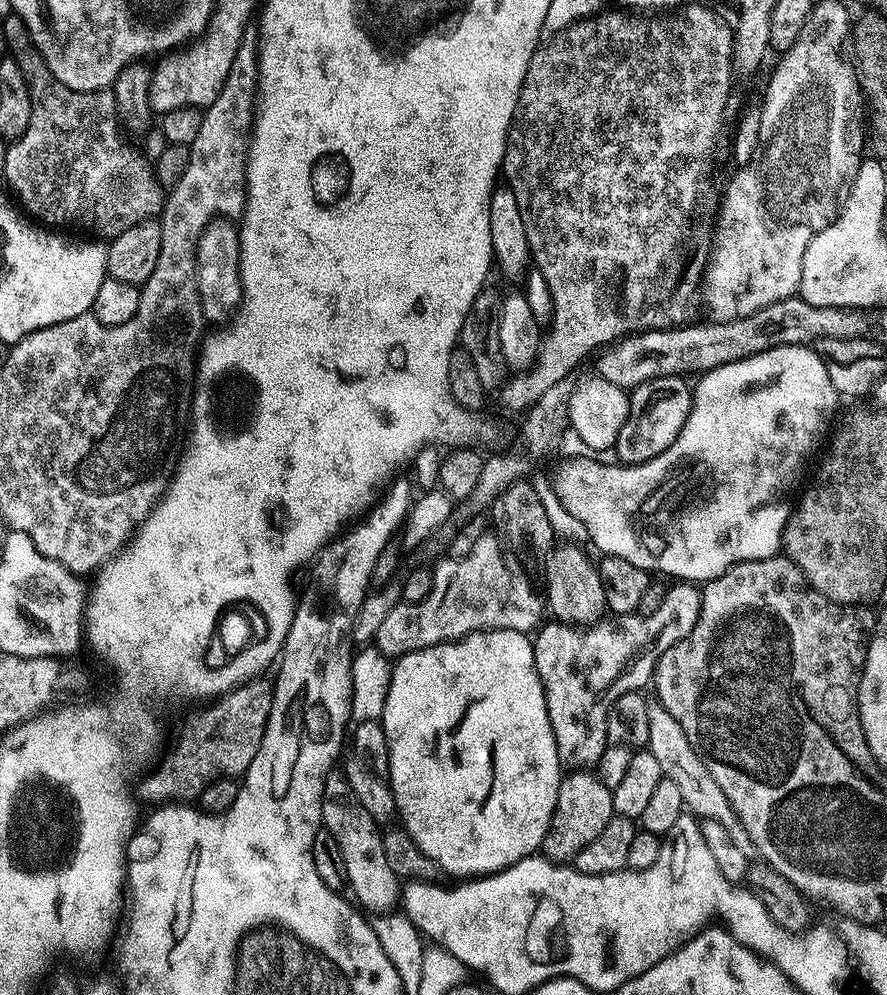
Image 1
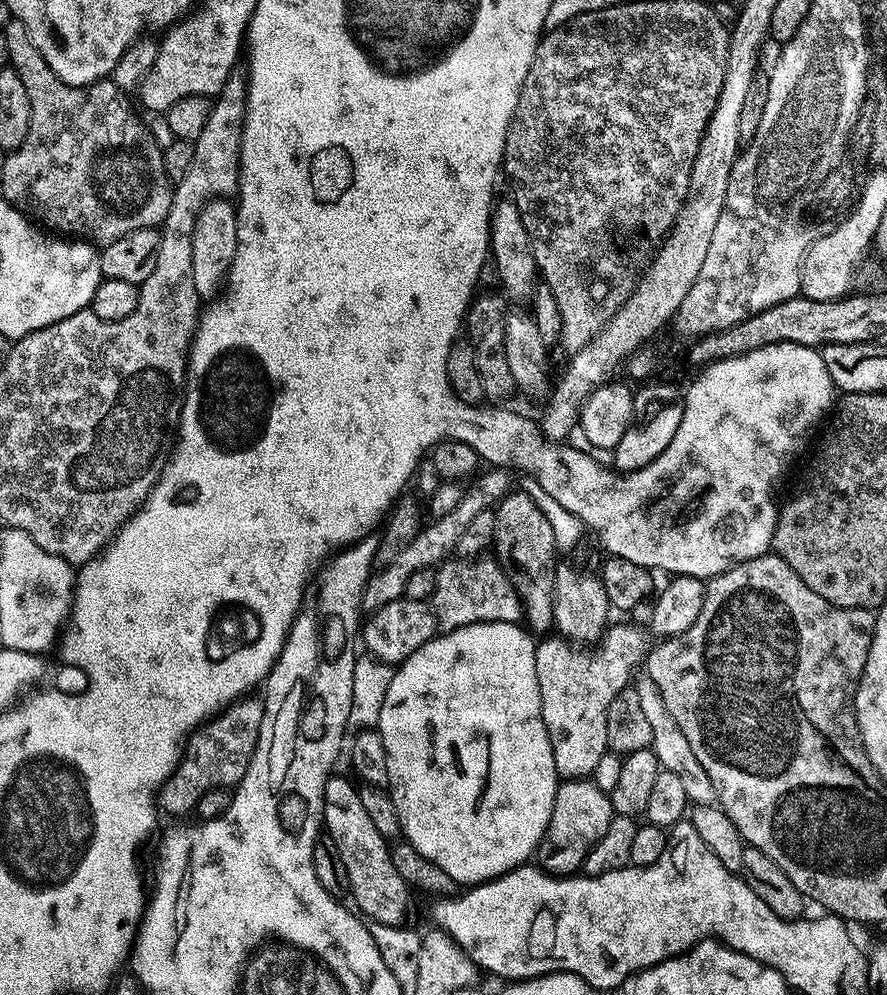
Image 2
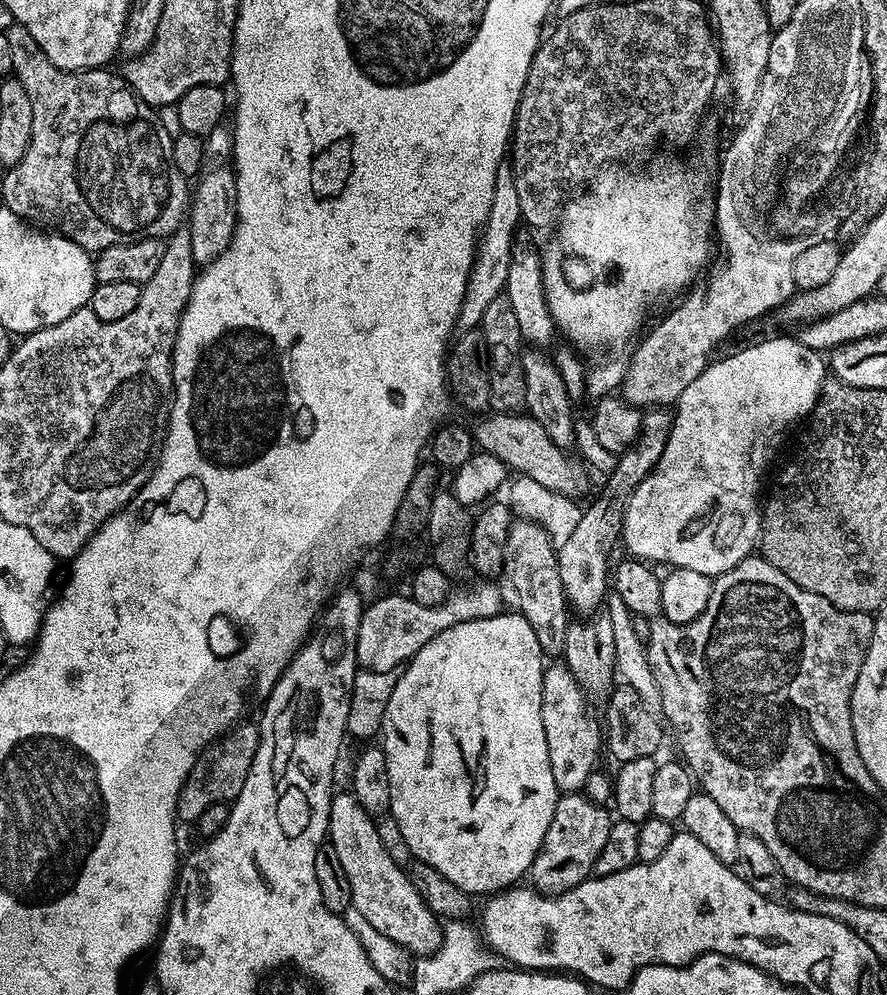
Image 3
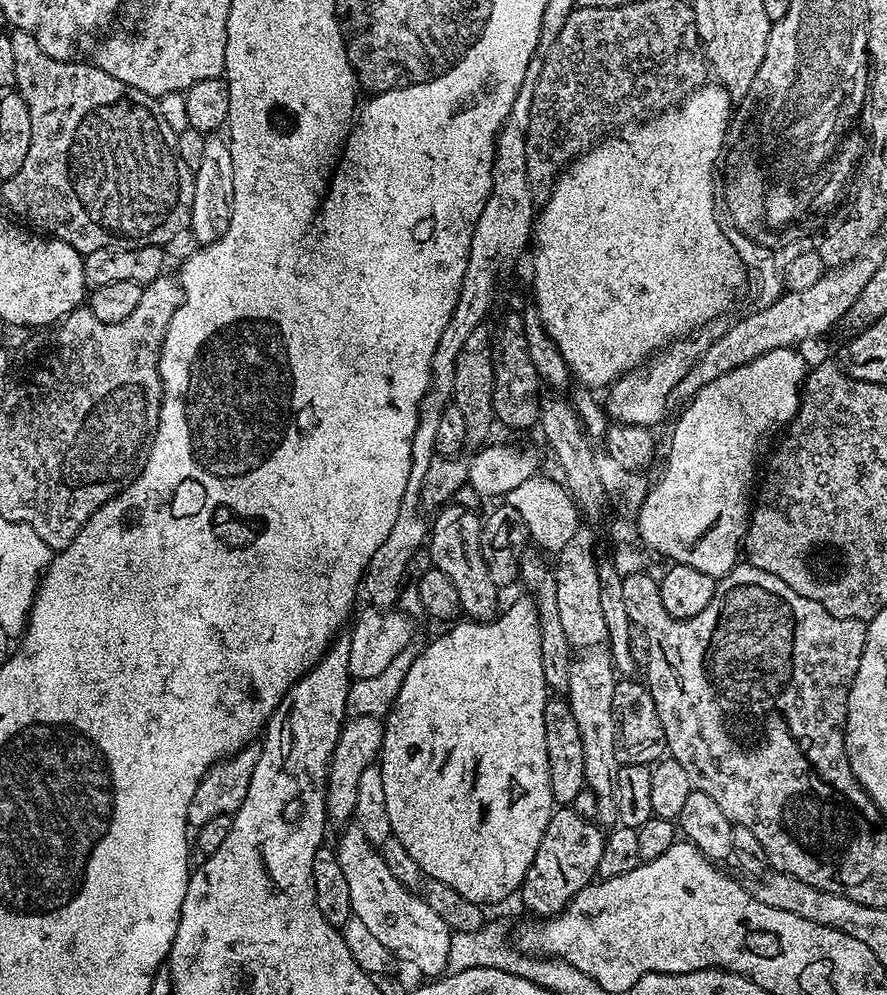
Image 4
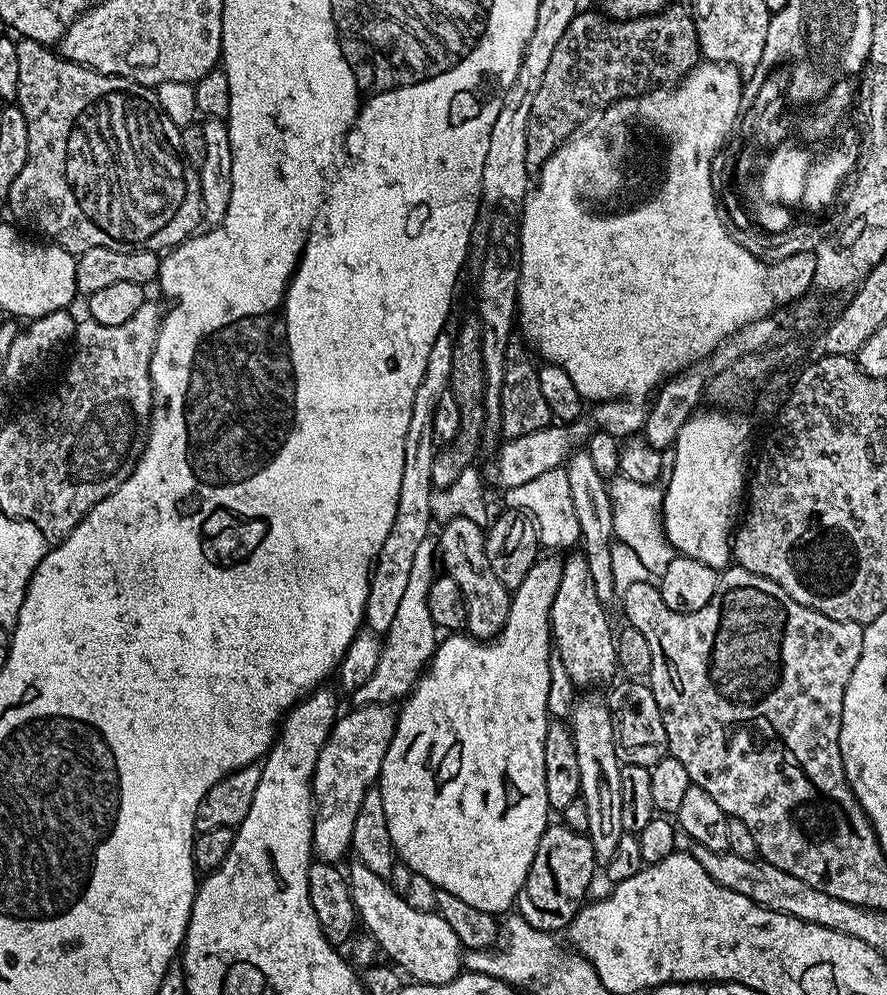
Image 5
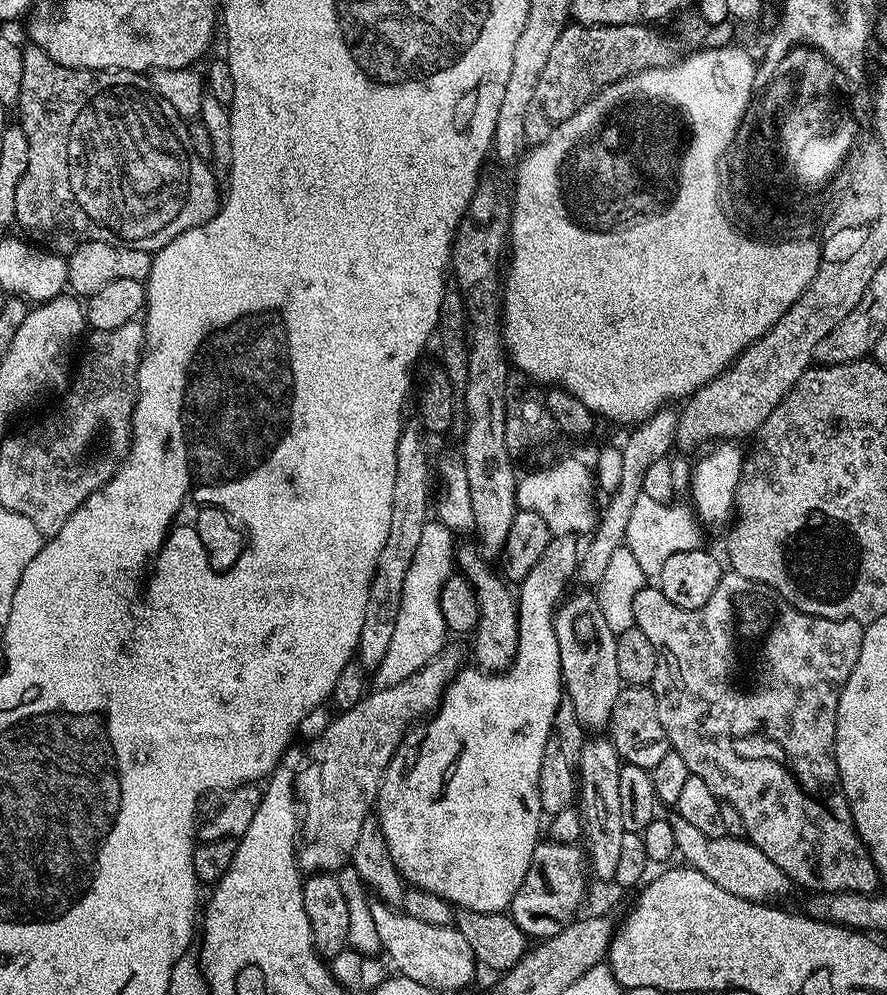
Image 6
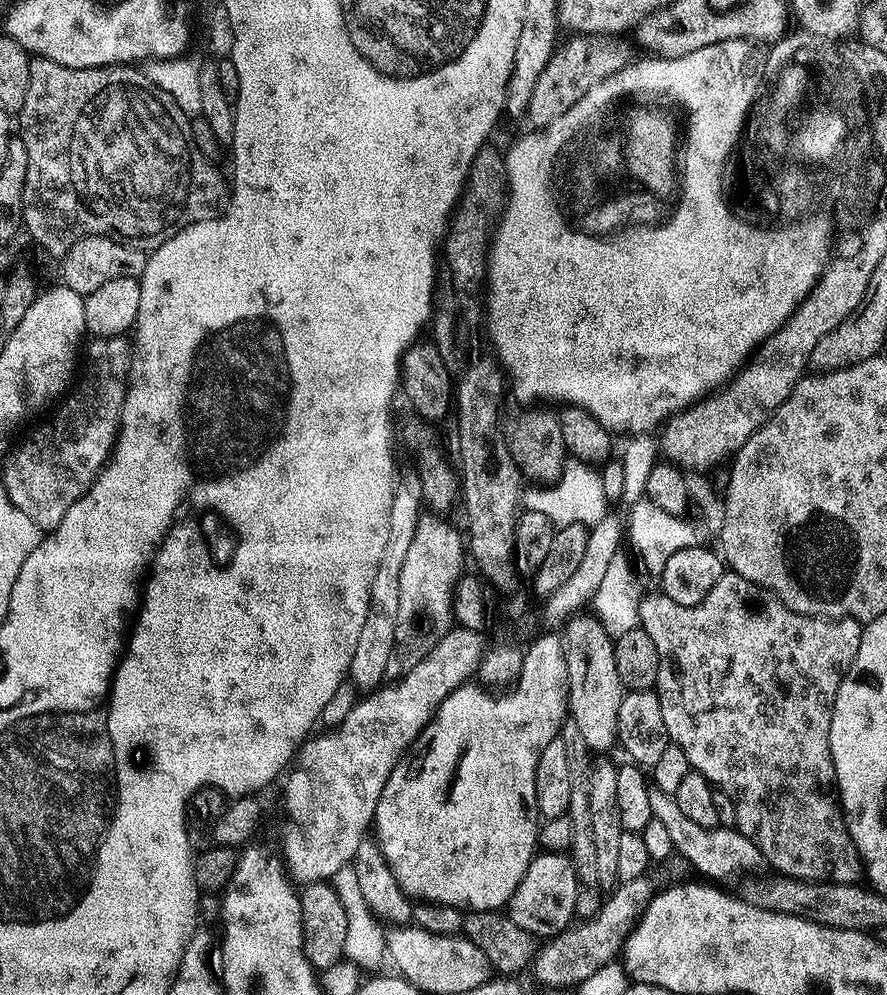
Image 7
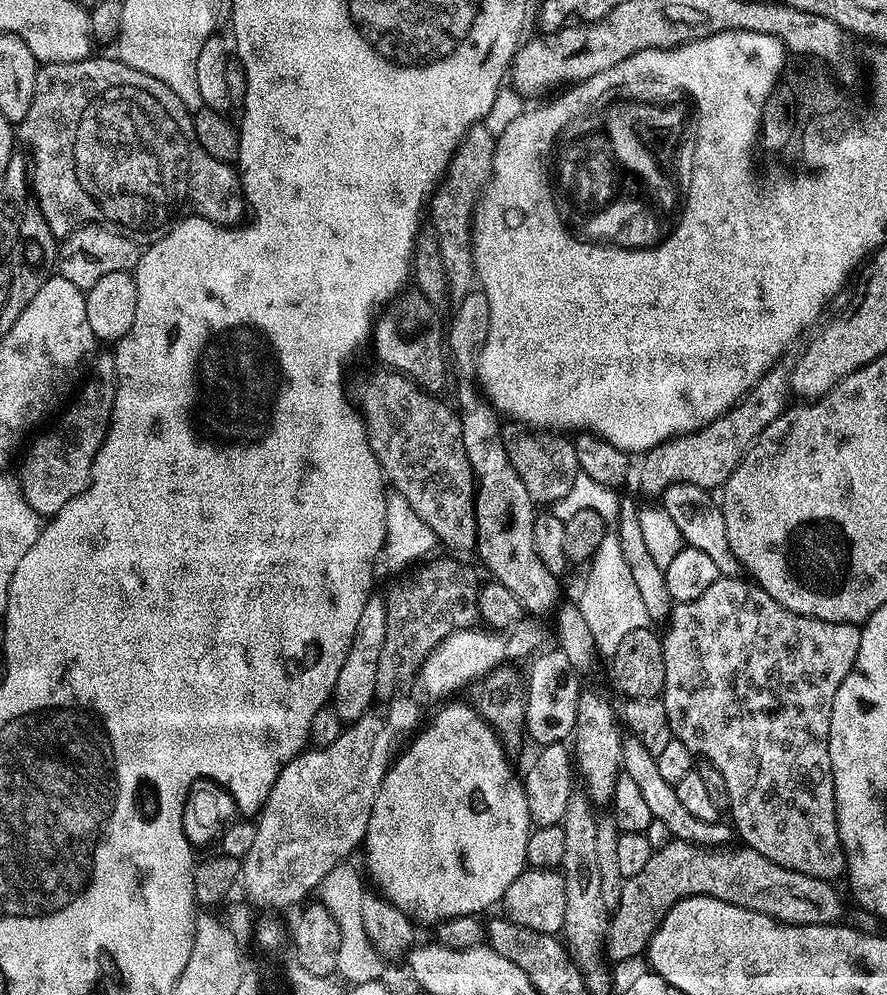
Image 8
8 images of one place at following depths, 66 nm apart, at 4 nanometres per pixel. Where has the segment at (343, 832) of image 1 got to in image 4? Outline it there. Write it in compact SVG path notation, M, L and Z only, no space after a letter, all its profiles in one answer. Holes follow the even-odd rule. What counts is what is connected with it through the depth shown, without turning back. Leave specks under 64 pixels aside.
M355 826L345 827L341 832L344 833L340 841L334 844L334 851L350 890L353 917L362 921L397 961L405 960L410 967L417 968L424 978L445 975L449 971L452 929L446 926L446 922L442 922L442 918L438 918L438 914L434 914L434 910L430 910L423 895L402 886L402 882L390 874L386 862L366 838L366 834L362 834Z

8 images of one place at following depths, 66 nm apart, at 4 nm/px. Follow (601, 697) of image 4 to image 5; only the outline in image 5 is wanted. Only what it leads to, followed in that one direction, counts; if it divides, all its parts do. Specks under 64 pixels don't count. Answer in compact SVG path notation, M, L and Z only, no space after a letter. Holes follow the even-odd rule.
M584 694L577 699L576 704L572 707L570 727L574 738L574 750L578 754L580 796L586 802L586 815L590 821L586 835L594 846L597 865L603 866L610 862L610 858L614 856L615 848L618 847L618 842L626 833L622 826L622 797L620 779L618 778L621 762L614 746L614 726L607 703L601 697L599 700L598 697L592 695L596 694Z

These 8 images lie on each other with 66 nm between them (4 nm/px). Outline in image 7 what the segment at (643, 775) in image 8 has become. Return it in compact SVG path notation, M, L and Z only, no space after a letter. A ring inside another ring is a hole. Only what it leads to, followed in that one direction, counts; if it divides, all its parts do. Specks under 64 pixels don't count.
M654 786L649 787L649 796L653 820L666 825L673 849L679 855L681 852L704 875L701 877L720 882L716 880L724 880L727 876L734 876L740 871L748 872L751 868L756 868L762 864L758 846L754 846L754 842L750 842L750 838L743 836L739 828L698 826L698 822L694 822L691 818L686 818L686 814L682 814L675 796L666 794Z

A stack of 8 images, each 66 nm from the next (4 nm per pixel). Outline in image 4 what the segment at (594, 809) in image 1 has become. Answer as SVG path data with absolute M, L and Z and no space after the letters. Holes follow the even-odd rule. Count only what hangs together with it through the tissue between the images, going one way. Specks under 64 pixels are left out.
M570 806L557 807L549 815L546 834L542 834L542 842L538 842L538 850L532 854L530 870L525 874L518 893L533 917L559 916L587 884L597 879L598 858L602 858L604 837L599 823L582 818L582 814Z

